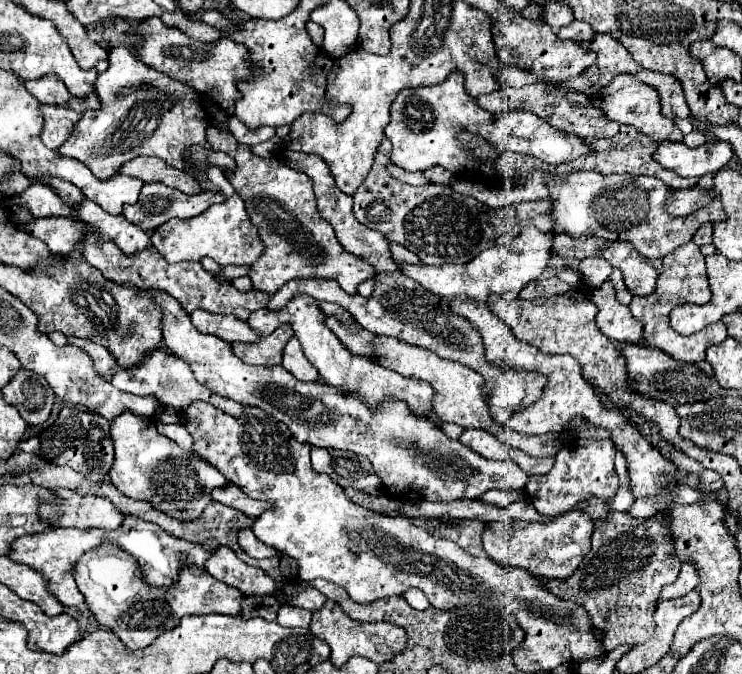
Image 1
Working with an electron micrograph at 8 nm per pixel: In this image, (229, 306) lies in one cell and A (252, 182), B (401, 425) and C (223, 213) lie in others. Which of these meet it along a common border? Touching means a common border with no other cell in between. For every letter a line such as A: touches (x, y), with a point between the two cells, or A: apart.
A: touches (262, 291)
B: touches (171, 296)
C: touches (167, 261)

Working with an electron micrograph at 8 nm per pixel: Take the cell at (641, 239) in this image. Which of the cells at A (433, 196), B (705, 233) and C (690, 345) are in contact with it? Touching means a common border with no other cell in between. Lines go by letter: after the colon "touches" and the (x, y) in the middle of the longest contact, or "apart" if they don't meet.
A: touches (551, 213)
B: touches (699, 227)
C: touches (676, 248)

